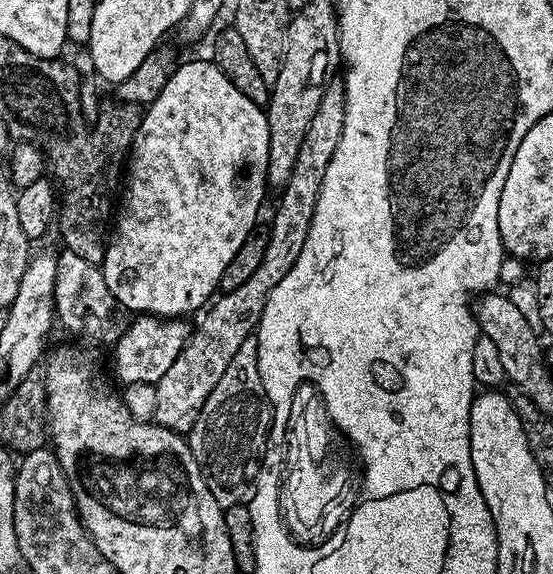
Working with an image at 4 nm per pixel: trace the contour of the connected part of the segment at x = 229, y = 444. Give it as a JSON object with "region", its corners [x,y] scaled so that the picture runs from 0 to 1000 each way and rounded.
{"region":[[[452,587],[430,603],[429,615],[421,617],[391,676],[378,685],[354,737],[336,760],[371,831],[371,845],[378,845],[378,859],[385,859],[398,883],[409,887],[430,876],[452,878],[461,862],[492,728],[494,711],[483,697],[465,636],[465,589]]]}

